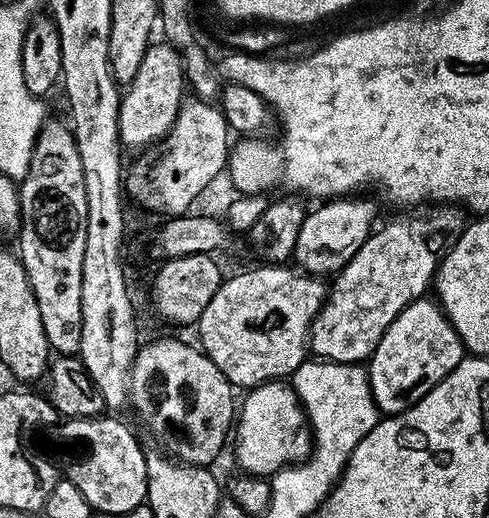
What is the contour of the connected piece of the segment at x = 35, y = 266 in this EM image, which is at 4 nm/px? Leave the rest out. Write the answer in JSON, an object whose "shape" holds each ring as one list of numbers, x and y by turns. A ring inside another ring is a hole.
{"shape":[[45,119,40,133,36,139,36,145,30,158,30,166,24,180,19,181,20,198,20,248,18,255,22,266,26,270,26,278,30,282,30,290,34,290,34,298,38,302,38,310,42,313,42,330,46,330,46,342,49,349,56,356,76,356,82,346,82,258,86,254,86,178,82,178,82,158,78,158,78,146,71,127,60,120]]}

